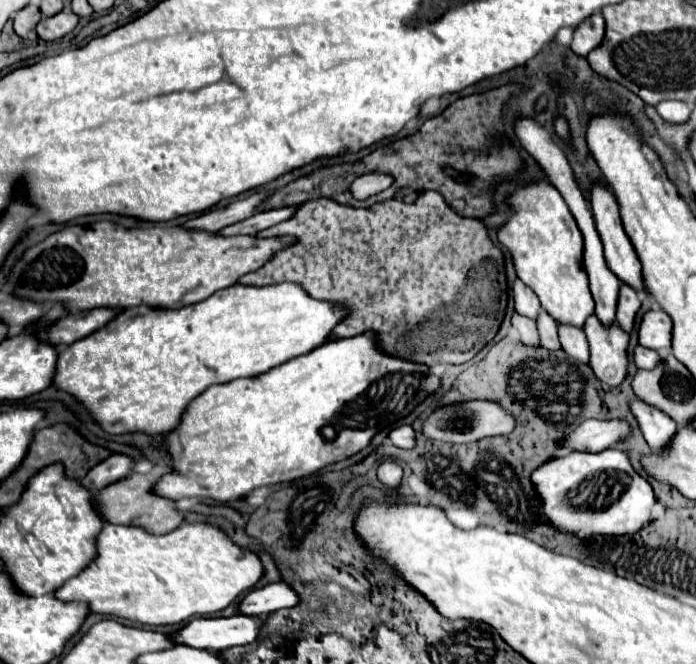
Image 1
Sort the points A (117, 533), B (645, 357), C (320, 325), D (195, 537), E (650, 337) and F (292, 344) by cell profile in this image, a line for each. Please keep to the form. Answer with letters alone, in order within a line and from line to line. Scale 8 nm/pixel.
A D
B
C F
E

